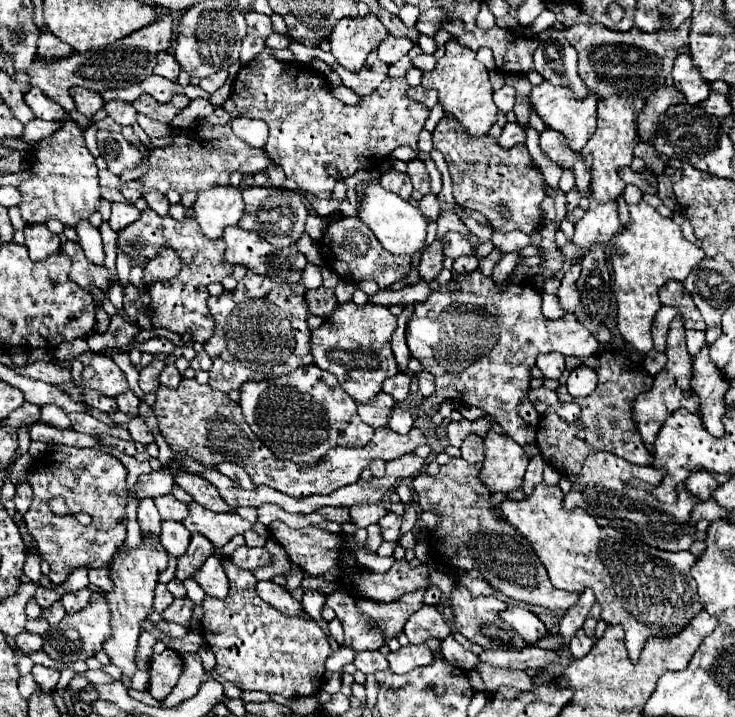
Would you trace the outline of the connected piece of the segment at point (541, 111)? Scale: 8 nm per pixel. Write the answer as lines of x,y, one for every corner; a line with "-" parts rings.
548,82
534,86
530,92
530,104
536,108
536,114
544,120
546,128
560,132
564,136
568,148
572,148
574,152
582,150
582,146
588,142
588,138
592,136
592,132
596,128
596,102
598,102
598,96
594,92
590,92
588,98
584,98
584,100
576,100
572,96
570,88
552,86

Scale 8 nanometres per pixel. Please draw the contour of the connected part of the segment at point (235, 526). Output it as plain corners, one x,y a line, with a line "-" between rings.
190,502
190,514
184,520
184,526
190,532
204,534
216,548
228,544
236,534
244,534
246,530
254,530
260,536
268,536
268,528
262,524
250,524
248,520
240,518
238,514
216,514
206,510
204,506

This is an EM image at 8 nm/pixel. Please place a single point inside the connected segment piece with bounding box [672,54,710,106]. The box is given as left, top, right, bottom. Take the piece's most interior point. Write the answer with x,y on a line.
687,81

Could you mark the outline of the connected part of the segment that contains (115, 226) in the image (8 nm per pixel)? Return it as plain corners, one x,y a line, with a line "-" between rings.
112,204
112,218
110,218
110,226
114,232
124,230
128,224
136,222
140,218
140,210
132,204

